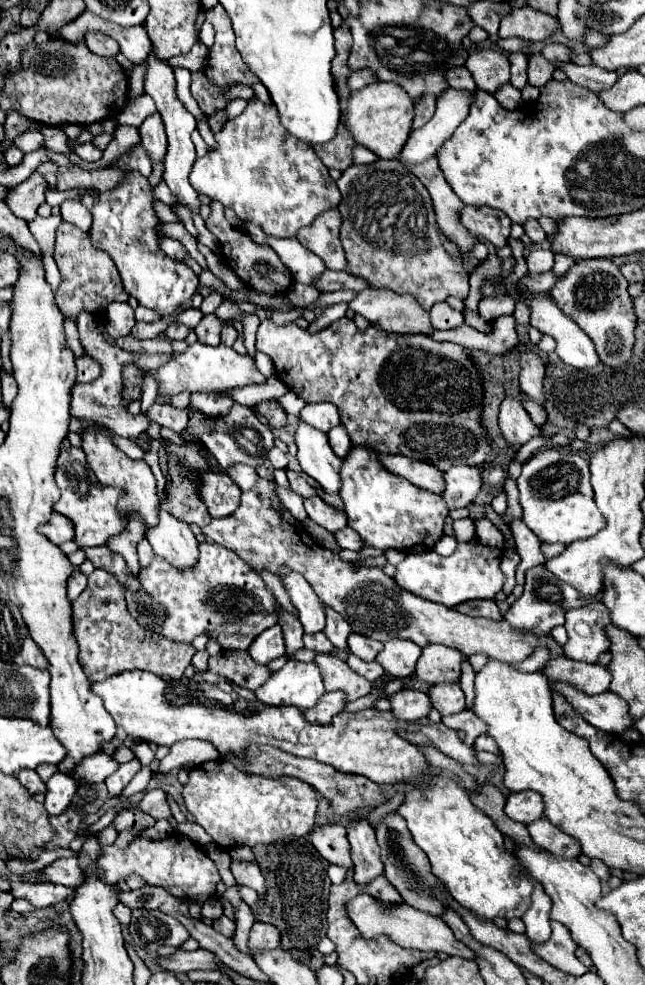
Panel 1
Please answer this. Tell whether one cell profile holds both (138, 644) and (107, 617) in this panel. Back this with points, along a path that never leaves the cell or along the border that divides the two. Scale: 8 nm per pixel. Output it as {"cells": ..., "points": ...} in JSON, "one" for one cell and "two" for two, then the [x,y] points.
{"cells":"one","points":[[125,623]]}

